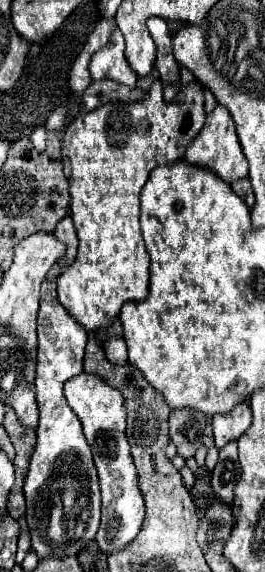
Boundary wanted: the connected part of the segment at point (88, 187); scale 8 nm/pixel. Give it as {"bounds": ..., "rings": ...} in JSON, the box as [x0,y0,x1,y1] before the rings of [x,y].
{"bounds":[57,81,205,330],"rings":[[[153,81],[147,96],[141,102],[105,104],[93,112],[79,112],[61,136],[61,160],[63,174],[69,182],[71,194],[71,218],[79,238],[79,252],[75,262],[57,278],[57,294],[63,308],[79,320],[87,330],[107,328],[119,314],[121,306],[129,300],[141,302],[149,294],[149,254],[140,228],[140,192],[153,168],[179,162],[185,156],[185,148],[197,136],[205,124],[203,90],[197,82],[185,86],[177,98],[167,104],[163,97],[163,84]]]}

